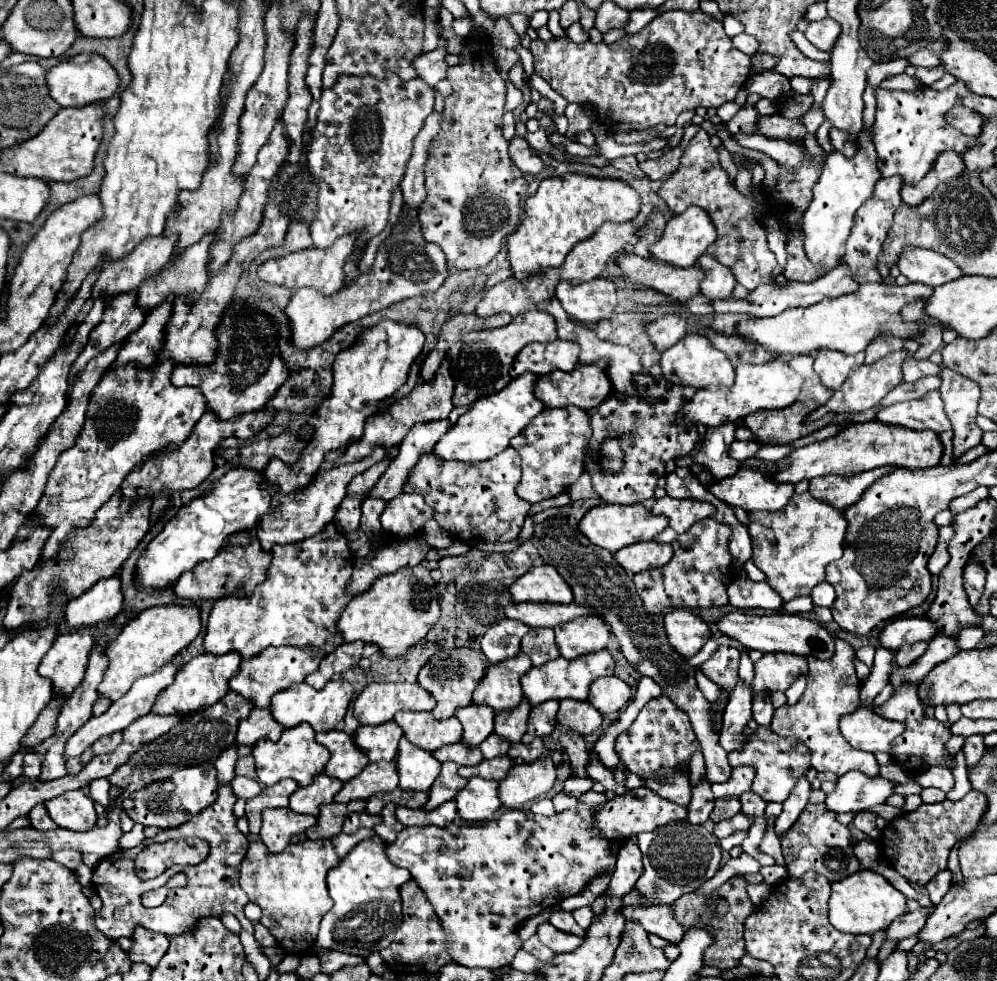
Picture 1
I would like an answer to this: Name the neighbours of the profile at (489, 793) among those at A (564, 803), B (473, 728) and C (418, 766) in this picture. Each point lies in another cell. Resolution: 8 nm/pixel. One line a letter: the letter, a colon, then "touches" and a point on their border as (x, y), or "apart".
A: apart
B: apart
C: apart

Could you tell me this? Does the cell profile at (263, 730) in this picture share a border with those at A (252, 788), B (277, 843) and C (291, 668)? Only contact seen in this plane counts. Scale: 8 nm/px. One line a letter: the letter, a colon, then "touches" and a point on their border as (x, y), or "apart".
A: apart
B: apart
C: touches (261, 708)

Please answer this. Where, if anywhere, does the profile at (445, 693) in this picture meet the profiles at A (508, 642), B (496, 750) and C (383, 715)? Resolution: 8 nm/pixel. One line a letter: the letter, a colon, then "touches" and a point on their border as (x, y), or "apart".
A: touches (485, 656)
B: apart
C: touches (429, 692)

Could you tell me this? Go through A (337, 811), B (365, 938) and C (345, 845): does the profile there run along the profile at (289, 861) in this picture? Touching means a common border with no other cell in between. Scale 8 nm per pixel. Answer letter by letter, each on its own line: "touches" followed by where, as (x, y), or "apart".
A: touches (319, 839)
B: touches (330, 897)
C: touches (335, 849)

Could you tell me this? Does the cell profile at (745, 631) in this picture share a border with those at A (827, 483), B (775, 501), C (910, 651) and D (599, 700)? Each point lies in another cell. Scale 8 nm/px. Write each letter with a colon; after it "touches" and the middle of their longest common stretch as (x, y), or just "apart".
A: apart
B: apart
C: apart
D: apart

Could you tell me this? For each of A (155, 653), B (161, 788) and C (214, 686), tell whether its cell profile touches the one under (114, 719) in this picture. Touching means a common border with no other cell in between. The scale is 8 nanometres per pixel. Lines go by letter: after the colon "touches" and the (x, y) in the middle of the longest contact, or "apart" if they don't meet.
A: touches (144, 676)
B: apart
C: touches (164, 688)

